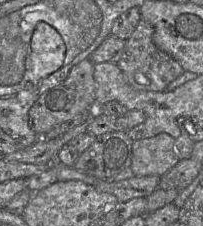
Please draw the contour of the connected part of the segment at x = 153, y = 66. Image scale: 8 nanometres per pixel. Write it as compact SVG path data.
M144 20L139 21L117 62L126 81L135 89L143 91L166 91L167 85L181 76L185 70L171 56L160 50L153 42L153 27Z

